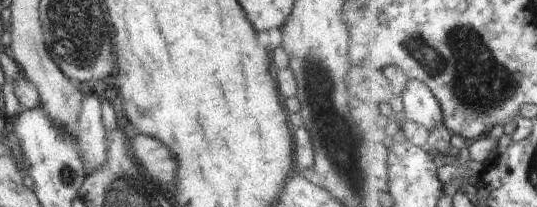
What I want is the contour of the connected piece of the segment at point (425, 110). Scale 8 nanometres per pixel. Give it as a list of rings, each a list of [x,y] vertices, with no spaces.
[[[411,79],[409,87],[405,89],[399,101],[404,104],[403,120],[415,120],[422,125],[427,125],[429,130],[441,123],[445,125],[441,103],[425,81]]]

